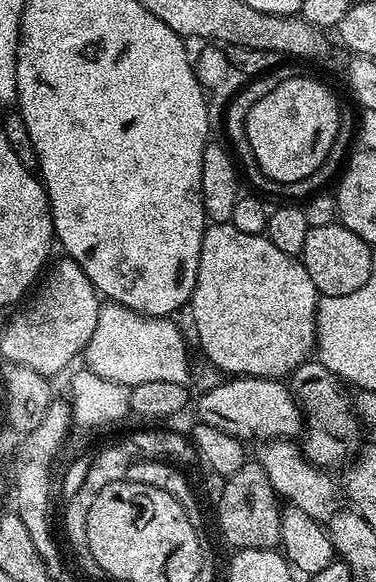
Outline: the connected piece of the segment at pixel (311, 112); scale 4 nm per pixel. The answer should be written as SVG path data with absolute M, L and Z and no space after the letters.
M302 74L287 78L255 102L247 114L246 134L262 174L277 183L291 183L318 170L335 142L342 109L327 85Z

